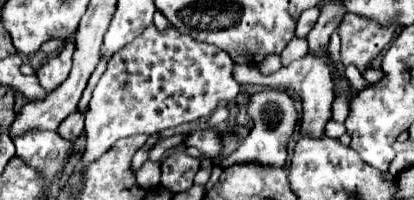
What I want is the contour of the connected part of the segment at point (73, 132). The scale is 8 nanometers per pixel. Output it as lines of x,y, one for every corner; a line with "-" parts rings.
73,112
73,116
69,116
69,120
63,120
63,122
61,122
61,128
57,130
59,136
65,138
65,140
75,140
75,138
79,138
81,132
83,132
83,118
85,118
83,114

